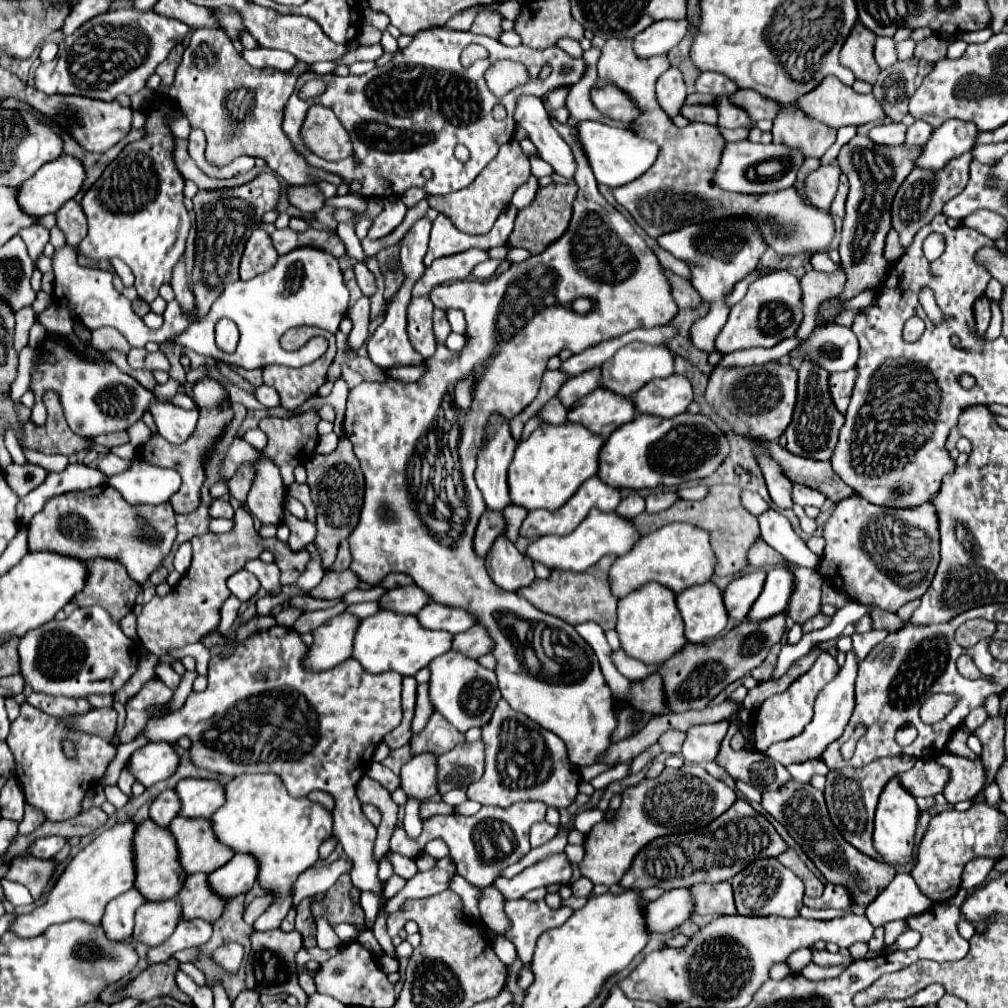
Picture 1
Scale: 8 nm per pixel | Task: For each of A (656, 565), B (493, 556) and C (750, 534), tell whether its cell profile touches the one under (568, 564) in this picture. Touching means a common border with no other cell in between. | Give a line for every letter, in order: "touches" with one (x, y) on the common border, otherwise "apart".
A: touches (630, 549)
B: touches (527, 557)
C: touches (636, 528)

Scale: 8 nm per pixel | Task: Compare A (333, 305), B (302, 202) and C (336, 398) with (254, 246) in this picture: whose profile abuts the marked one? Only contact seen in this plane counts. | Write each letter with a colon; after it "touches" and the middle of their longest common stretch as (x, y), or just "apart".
A: touches (263, 272)
B: apart
C: apart

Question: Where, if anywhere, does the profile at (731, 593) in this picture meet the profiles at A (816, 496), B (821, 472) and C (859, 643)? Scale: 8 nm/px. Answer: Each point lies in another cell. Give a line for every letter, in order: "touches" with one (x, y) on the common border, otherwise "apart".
A: apart
B: apart
C: apart

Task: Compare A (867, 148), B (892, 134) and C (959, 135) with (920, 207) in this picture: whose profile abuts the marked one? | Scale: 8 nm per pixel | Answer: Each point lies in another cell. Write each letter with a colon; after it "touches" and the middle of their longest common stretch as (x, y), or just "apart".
A: touches (908, 174)
B: apart
C: touches (944, 167)

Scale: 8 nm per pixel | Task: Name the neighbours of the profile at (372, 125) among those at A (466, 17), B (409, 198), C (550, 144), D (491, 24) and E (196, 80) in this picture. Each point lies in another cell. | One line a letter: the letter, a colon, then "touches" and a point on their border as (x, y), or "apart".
A: touches (456, 29)
B: touches (418, 187)
C: touches (513, 109)
D: touches (484, 34)
E: touches (292, 145)

